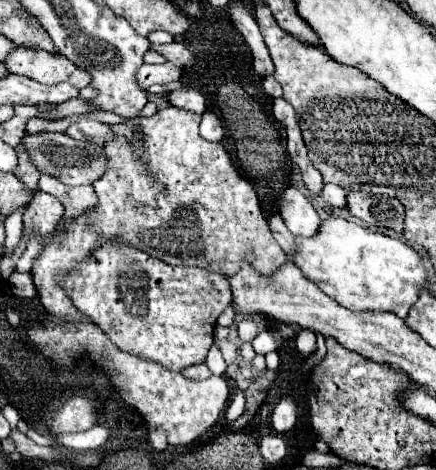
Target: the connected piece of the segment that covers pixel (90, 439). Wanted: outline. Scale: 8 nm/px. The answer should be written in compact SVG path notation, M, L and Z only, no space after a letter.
M94 426L86 432L78 432L78 434L60 434L56 438L56 444L72 448L72 450L92 450L102 446L110 436L110 430L106 426Z

